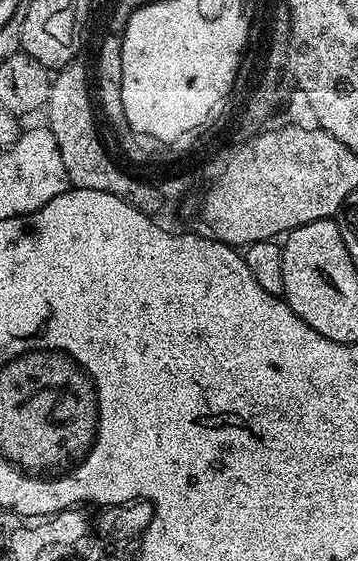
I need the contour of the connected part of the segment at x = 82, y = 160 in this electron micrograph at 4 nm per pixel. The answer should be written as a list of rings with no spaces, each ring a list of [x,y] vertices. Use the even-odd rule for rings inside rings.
[[[76,59],[70,65],[64,65],[50,78],[45,114],[46,124],[51,130],[53,139],[57,139],[57,147],[61,151],[61,163],[65,163],[67,177],[70,184],[77,189],[92,189],[93,191],[105,191],[117,195],[125,203],[137,207],[145,216],[154,218],[156,214],[162,214],[165,207],[160,205],[156,196],[150,195],[142,185],[135,185],[120,176],[119,172],[109,167],[107,157],[103,156],[103,150],[99,148],[99,131],[95,113],[91,110],[93,105],[93,93],[87,90],[89,85],[89,69],[82,65],[82,60]]]

